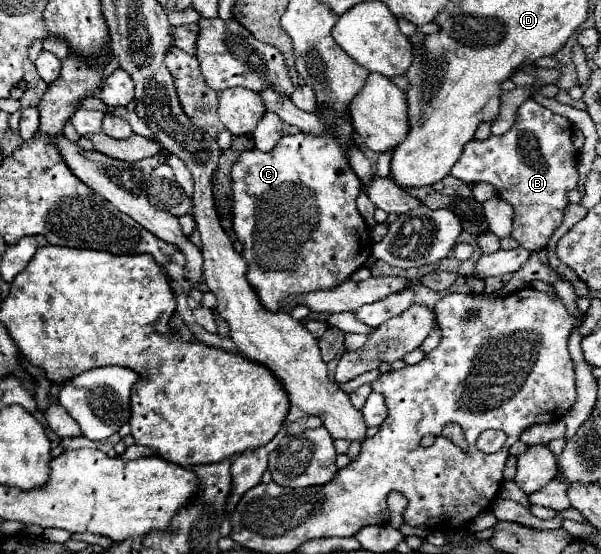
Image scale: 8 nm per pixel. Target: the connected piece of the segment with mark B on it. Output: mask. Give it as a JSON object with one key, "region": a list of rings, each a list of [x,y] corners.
{"region":[[[528,98],[518,108],[510,132],[486,140],[470,140],[450,174],[466,184],[492,184],[502,198],[514,206],[516,218],[512,220],[512,238],[530,252],[540,250],[562,222],[562,210],[568,204],[566,190],[576,188],[578,182],[578,158],[572,146],[572,132],[568,118]]]}

